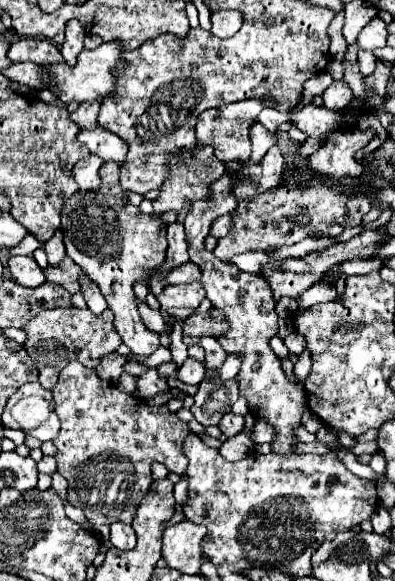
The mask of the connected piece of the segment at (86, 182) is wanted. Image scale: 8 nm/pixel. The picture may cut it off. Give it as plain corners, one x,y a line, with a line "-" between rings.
88,156
86,160
80,160
76,166
74,166
74,180
76,184
80,186
80,192
96,192
98,186
100,186
100,176
98,176
98,170
100,166
104,164
102,158
98,156

